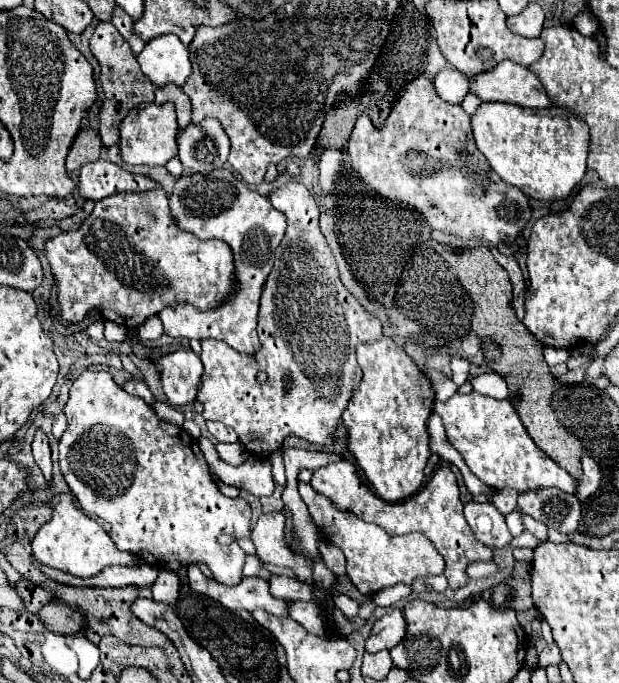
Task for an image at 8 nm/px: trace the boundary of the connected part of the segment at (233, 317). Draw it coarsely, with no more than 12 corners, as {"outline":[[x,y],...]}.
{"outline":[[229,170],[181,176],[169,214],[231,246],[235,290],[157,316],[173,338],[261,348],[261,288],[285,216]]}

